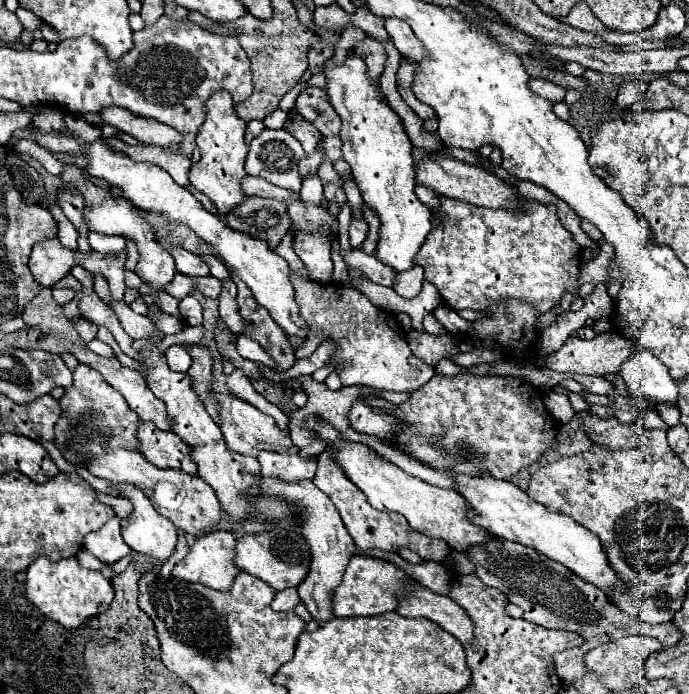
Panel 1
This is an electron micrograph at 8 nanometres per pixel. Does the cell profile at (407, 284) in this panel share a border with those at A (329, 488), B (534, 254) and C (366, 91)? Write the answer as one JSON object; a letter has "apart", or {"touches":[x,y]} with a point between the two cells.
{"A":"apart","B":{"touches":[422,269]},"C":{"touches":[406,270]}}

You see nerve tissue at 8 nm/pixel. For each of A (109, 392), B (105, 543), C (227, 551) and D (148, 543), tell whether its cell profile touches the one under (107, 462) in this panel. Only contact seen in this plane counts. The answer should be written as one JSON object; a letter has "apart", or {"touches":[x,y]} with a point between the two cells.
{"A":{"touches":[109,451]},"B":"apart","C":{"touches":[201,533]},"D":{"touches":[149,500]}}

